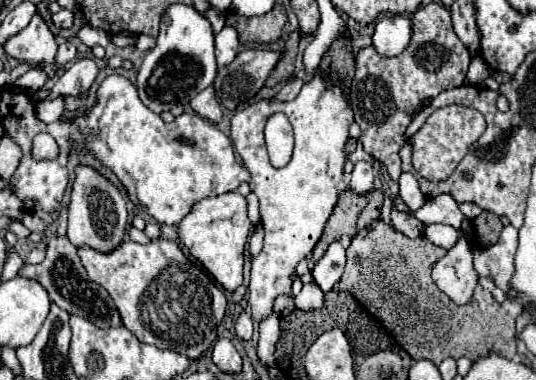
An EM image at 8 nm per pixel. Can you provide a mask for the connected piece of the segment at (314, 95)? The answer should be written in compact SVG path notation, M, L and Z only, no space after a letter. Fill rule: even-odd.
M326 78L306 82L292 102L262 100L236 112L232 118L232 142L252 176L250 190L260 198L260 214L266 232L264 248L252 260L248 304L254 320L266 320L272 314L276 296L292 296L292 274L298 262L310 256L322 236L324 224L338 202L338 182L342 180L346 162L344 144L352 122L352 110L342 94L342 84L332 84ZM276 112L288 116L296 134L294 156L284 168L270 168L264 152L264 124Z

